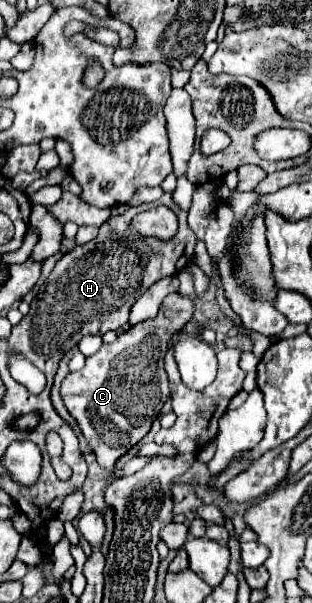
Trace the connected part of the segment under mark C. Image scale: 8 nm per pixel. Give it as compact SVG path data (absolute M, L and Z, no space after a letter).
M169 294L155 318L131 326L111 344L103 344L97 354L87 358L83 370L67 374L63 380L61 400L77 420L103 468L113 468L115 460L149 432L165 400L169 400L169 380L163 358L169 338L185 328L193 312L195 302L191 298Z

